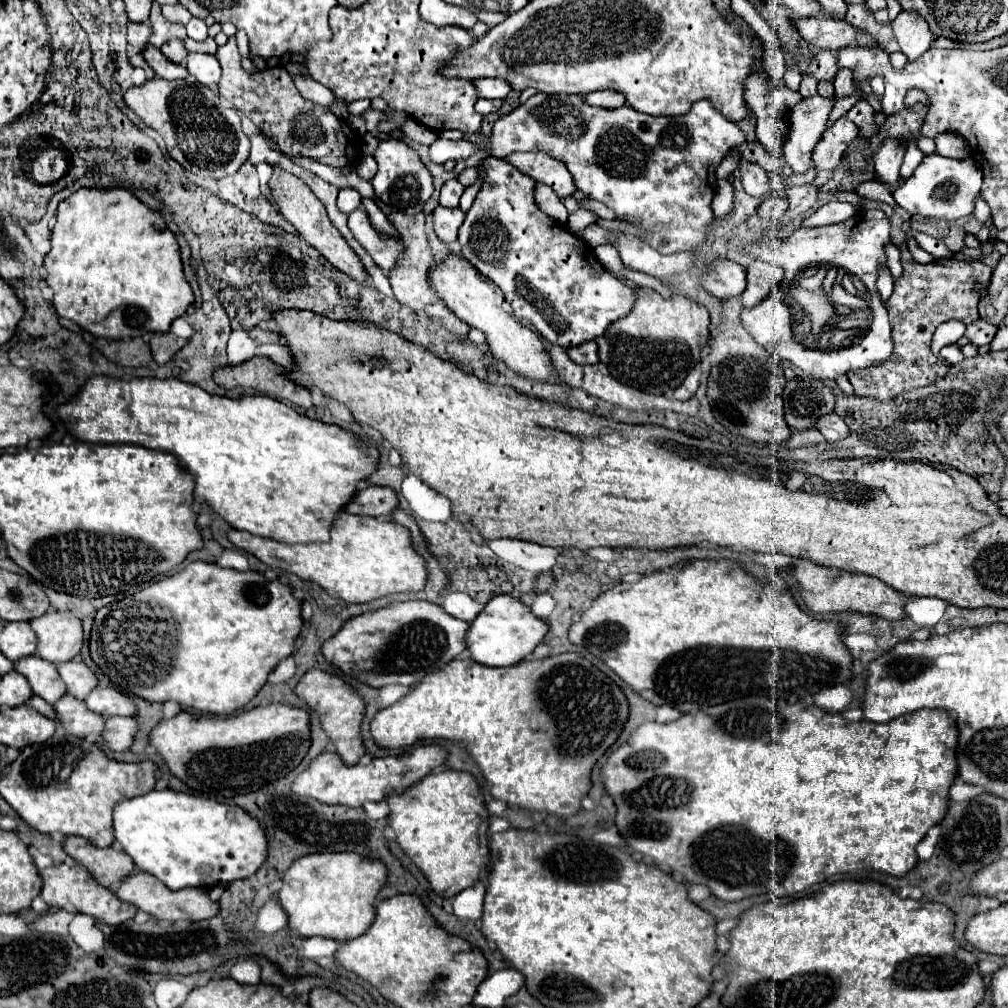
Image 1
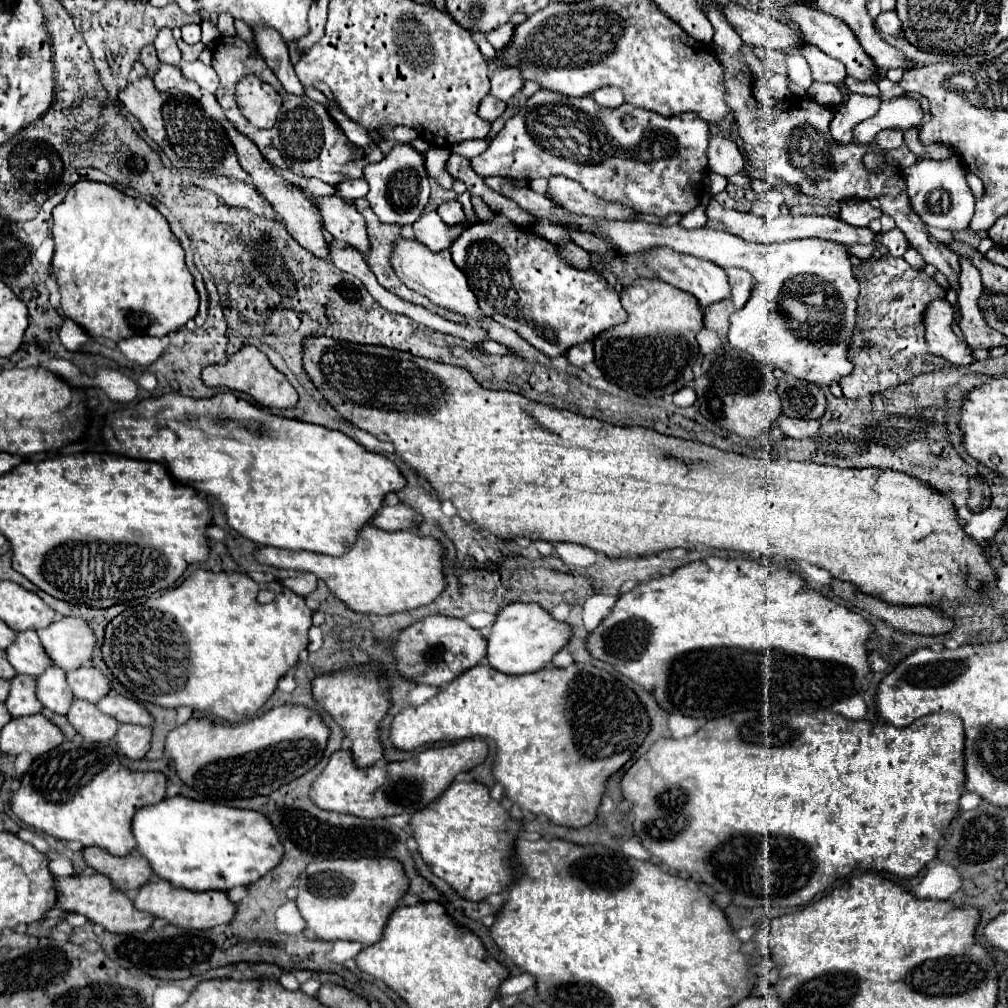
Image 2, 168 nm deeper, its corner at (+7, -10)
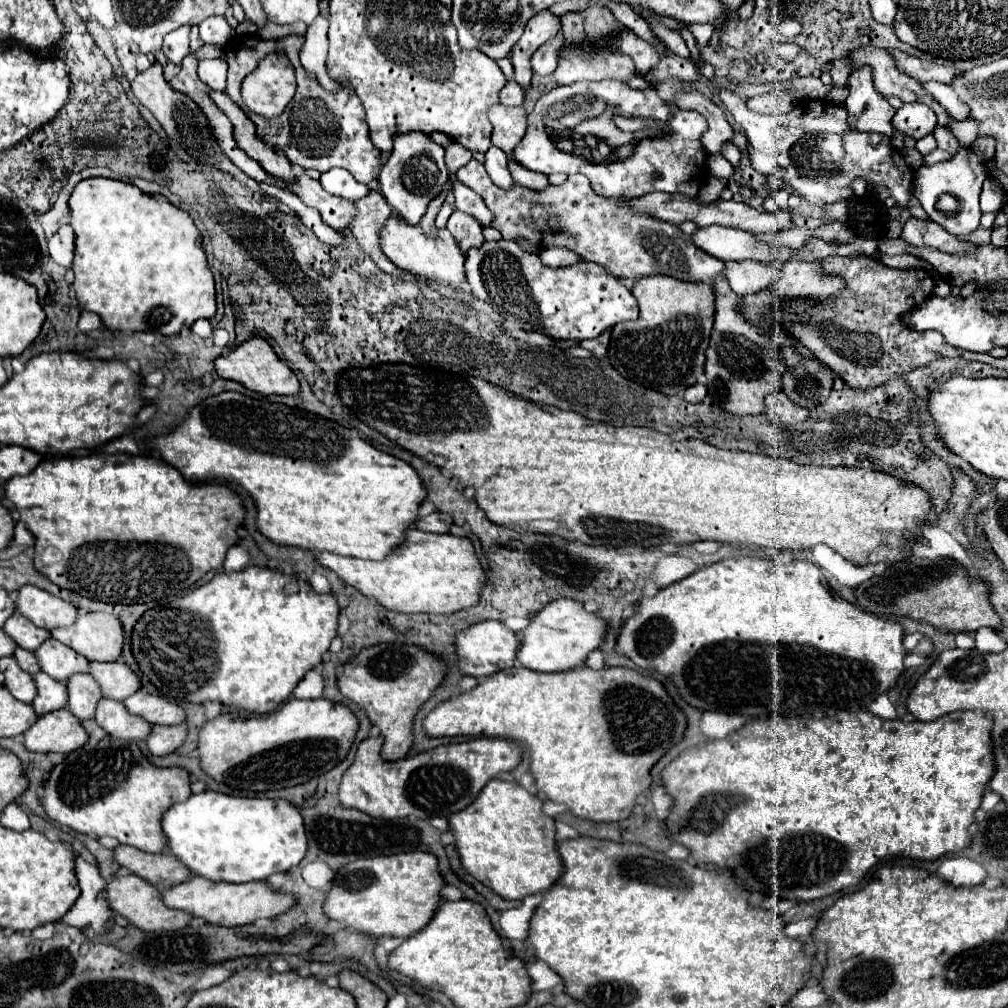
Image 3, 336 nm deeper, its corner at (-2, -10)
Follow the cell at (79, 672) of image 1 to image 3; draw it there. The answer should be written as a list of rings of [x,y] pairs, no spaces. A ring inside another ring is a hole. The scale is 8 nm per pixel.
[[[91,662],[89,674],[101,688],[101,694],[111,700],[125,700],[139,688],[139,678],[121,662]]]

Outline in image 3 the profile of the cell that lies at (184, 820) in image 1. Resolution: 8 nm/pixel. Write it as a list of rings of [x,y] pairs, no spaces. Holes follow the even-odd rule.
[[[205,790],[193,794],[181,804],[173,804],[161,820],[163,834],[167,838],[167,850],[193,874],[213,882],[253,882],[265,880],[275,872],[287,872],[297,866],[307,852],[307,836],[301,824],[301,814],[285,800],[265,798],[237,798],[219,792]]]

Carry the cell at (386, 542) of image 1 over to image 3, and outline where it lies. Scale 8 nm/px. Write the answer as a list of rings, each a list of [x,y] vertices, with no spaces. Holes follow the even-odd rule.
[[[415,528],[407,530],[399,548],[379,562],[343,558],[331,552],[317,552],[315,560],[321,566],[333,570],[339,580],[353,586],[363,596],[375,598],[383,608],[393,606],[389,610],[403,614],[451,614],[469,608],[479,600],[481,578],[485,578],[471,540],[453,534],[429,534]]]

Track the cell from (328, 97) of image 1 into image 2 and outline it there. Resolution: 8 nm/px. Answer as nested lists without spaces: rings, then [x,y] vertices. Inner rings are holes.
[[[252,28],[252,34],[258,52],[272,68],[272,72],[278,76],[284,90],[290,94],[304,94],[304,86],[300,84],[294,66],[288,58],[288,48],[284,44],[284,38],[274,28]]]

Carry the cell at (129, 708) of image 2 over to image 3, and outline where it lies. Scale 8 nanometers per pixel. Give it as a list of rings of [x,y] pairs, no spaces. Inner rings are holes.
[[[135,692],[133,696],[125,698],[123,704],[131,714],[147,720],[149,724],[175,726],[175,724],[181,724],[185,720],[185,712],[181,706],[167,702],[161,696],[147,694],[147,692]]]

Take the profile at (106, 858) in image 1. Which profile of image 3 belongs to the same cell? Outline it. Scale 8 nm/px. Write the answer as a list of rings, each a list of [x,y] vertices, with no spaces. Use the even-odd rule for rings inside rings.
[[[117,846],[113,850],[113,856],[119,866],[127,868],[131,874],[137,874],[153,886],[169,888],[191,878],[189,870],[181,868],[181,864],[177,864],[177,858],[167,852],[147,854],[133,846]]]

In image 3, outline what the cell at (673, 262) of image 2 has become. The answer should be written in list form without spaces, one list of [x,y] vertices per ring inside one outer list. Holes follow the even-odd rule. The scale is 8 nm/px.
[[[471,160],[457,170],[457,178],[475,190],[493,212],[491,226],[497,228],[505,240],[527,238],[533,246],[565,246],[583,260],[597,262],[605,266],[619,278],[641,278],[651,274],[665,274],[685,282],[703,282],[715,286],[719,276],[725,276],[725,262],[693,248],[689,238],[669,222],[649,220],[649,216],[631,216],[631,212],[621,212],[611,198],[601,198],[591,190],[585,176],[575,174],[561,186],[549,186],[543,192],[535,192],[523,186],[513,186],[511,190],[497,188],[483,164]]]

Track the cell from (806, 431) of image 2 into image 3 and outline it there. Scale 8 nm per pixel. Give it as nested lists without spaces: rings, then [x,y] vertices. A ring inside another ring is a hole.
[[[775,392],[773,396],[767,398],[767,416],[773,422],[781,422],[781,424],[799,424],[799,422],[807,422],[809,420],[809,410],[793,404],[785,392]]]

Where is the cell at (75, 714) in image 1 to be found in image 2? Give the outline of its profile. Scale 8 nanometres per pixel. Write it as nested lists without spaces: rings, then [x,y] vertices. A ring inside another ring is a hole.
[[[74,700],[68,712],[70,724],[78,730],[84,742],[105,742],[114,738],[118,722],[112,716],[104,716],[96,704],[86,700]]]

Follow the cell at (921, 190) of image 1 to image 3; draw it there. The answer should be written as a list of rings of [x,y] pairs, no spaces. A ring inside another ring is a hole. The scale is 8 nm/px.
[[[961,146],[959,152],[951,160],[937,162],[933,166],[919,166],[915,170],[913,196],[919,200],[919,204],[923,206],[923,210],[929,214],[929,218],[933,222],[941,224],[947,232],[951,232],[955,236],[967,236],[979,226],[979,218],[981,218],[979,194],[981,194],[981,186],[983,186],[985,178],[987,178],[985,160],[981,160],[981,156],[973,148]],[[941,194],[951,194],[957,200],[957,210],[949,212],[949,210],[937,208]]]

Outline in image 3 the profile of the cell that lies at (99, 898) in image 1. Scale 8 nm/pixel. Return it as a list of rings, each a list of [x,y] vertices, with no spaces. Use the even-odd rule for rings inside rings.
[[[115,876],[107,886],[105,886],[105,900],[109,904],[109,908],[113,912],[117,912],[119,916],[123,916],[131,926],[143,930],[143,932],[163,932],[163,930],[179,930],[185,928],[185,924],[189,924],[189,916],[187,912],[181,910],[169,910],[163,900],[161,894],[145,880],[141,880],[139,876]]]

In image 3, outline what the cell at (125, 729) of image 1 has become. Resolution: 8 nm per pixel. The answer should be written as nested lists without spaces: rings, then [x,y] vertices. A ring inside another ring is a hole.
[[[179,724],[179,726],[153,726],[149,736],[147,736],[147,750],[151,756],[163,756],[173,752],[175,748],[179,748],[185,740],[187,734],[187,726]]]

